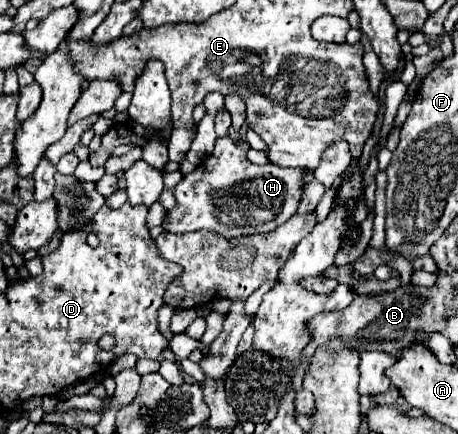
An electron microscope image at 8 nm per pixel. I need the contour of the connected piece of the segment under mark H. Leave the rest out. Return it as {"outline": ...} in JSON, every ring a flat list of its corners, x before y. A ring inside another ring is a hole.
{"outline":[[217,139,213,153,199,163,199,167,183,177,183,183,177,183,173,189,173,195,177,199,175,209,171,209,163,221,165,231,171,233,187,233,195,229,207,229,213,233,221,233,223,237,239,237,239,235,259,235,259,233,271,233,289,217,297,213,297,207,301,203,303,195,303,181,305,173,311,173,309,169,287,169,277,167,275,163,267,165,253,165,247,159,249,143,245,139,233,141,233,139]]}

